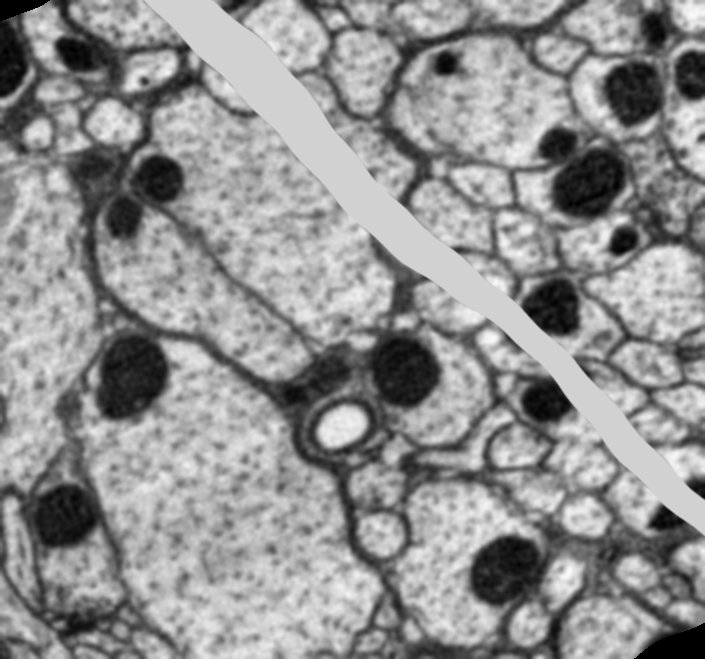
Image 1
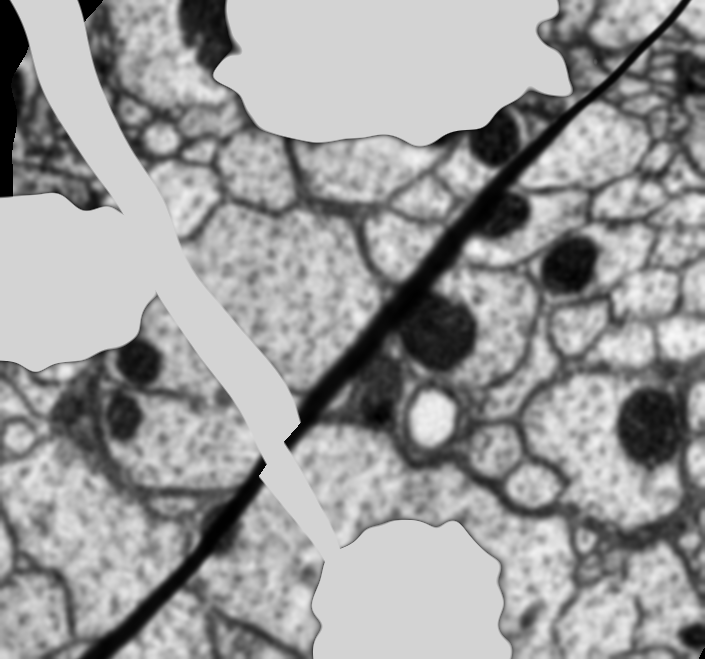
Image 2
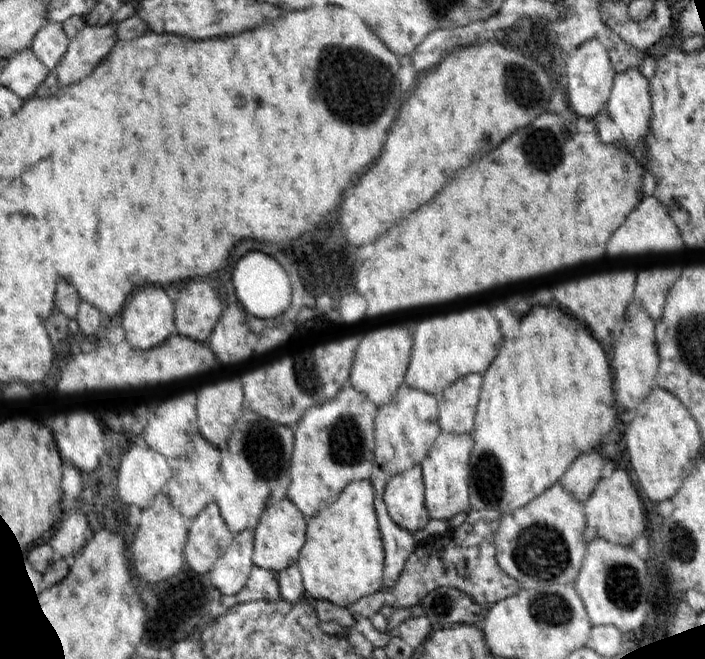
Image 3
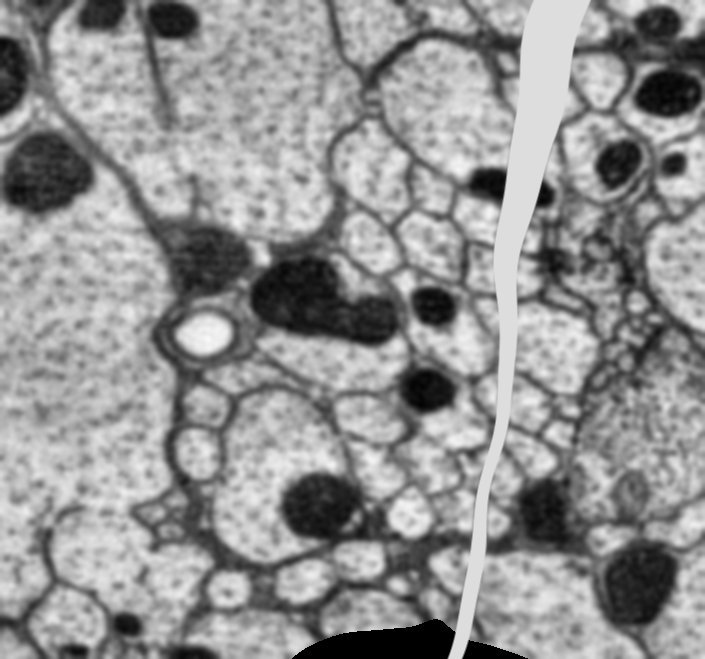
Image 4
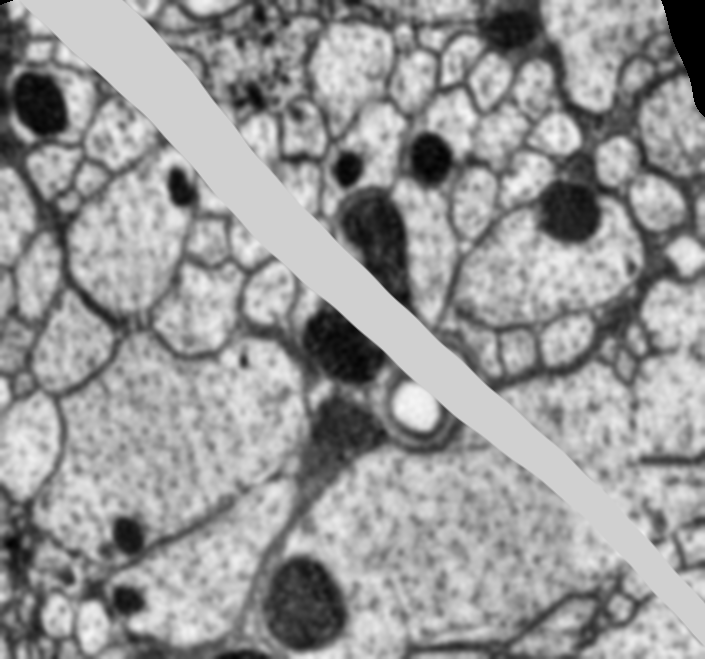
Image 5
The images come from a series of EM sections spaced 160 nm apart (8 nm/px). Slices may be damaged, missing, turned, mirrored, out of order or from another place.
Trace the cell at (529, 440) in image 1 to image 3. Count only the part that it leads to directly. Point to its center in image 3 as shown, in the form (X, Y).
(218, 405)

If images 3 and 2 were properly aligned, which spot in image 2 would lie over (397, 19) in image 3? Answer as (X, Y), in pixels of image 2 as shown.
(144, 553)

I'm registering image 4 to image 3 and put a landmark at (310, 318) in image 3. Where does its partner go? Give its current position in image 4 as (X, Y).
(268, 303)

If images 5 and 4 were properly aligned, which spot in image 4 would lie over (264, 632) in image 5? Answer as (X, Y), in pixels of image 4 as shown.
(22, 114)

